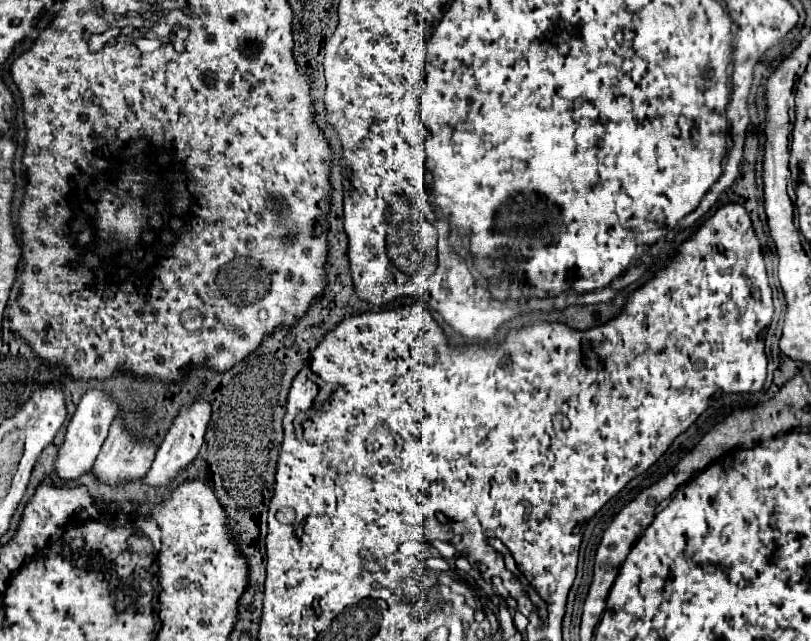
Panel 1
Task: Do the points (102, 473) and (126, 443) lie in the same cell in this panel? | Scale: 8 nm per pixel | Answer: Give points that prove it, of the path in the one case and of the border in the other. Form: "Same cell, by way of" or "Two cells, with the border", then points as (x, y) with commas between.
Same cell, by way of (119, 446)

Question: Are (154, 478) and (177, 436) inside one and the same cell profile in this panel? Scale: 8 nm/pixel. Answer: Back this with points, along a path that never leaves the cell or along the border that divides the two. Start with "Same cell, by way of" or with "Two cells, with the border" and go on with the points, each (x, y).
Same cell, by way of (167, 472)

